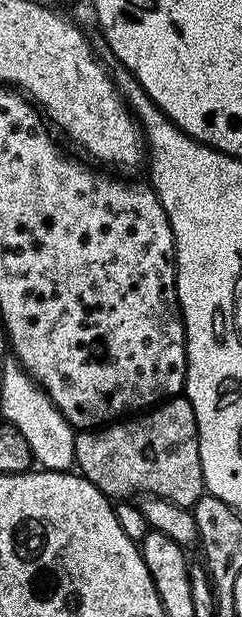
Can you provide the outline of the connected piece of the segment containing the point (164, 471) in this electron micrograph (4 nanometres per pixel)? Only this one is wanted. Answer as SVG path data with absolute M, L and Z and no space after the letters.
M182 394L125 422L79 431L74 438L74 463L77 471L107 498L147 492L150 498L192 506L204 494L196 414Z

